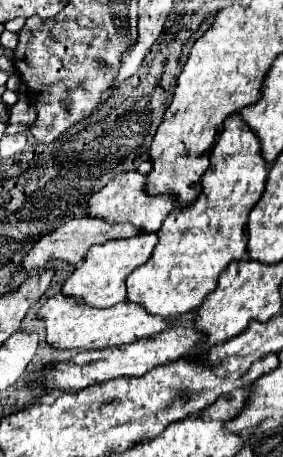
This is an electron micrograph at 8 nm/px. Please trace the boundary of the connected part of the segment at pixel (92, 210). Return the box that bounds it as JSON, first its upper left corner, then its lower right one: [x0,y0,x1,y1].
[86,171,174,233]

